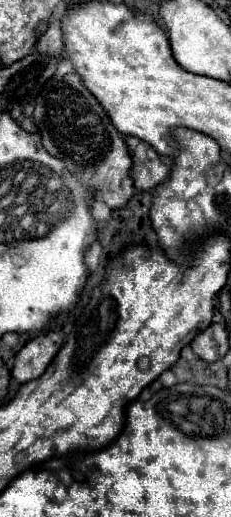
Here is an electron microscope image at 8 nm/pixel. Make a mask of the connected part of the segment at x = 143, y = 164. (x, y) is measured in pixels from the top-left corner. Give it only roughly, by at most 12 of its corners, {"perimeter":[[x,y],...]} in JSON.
{"perimeter":[[125,137],[131,177],[149,191],[169,179],[169,167],[147,143]]}

